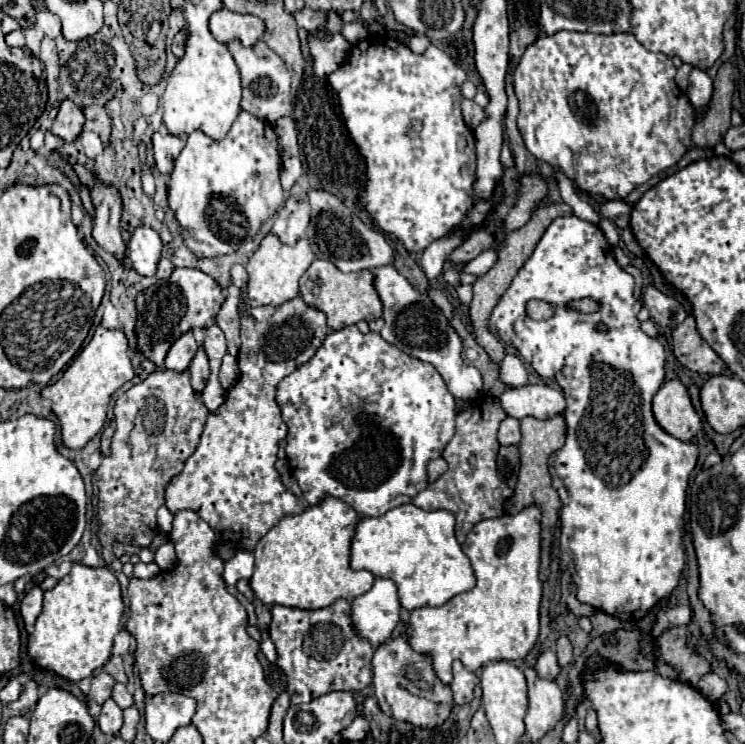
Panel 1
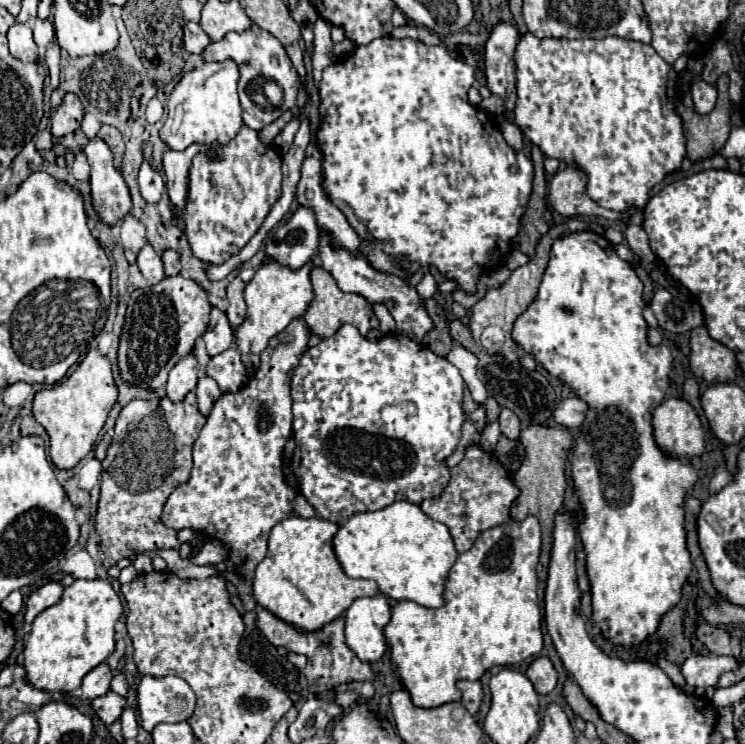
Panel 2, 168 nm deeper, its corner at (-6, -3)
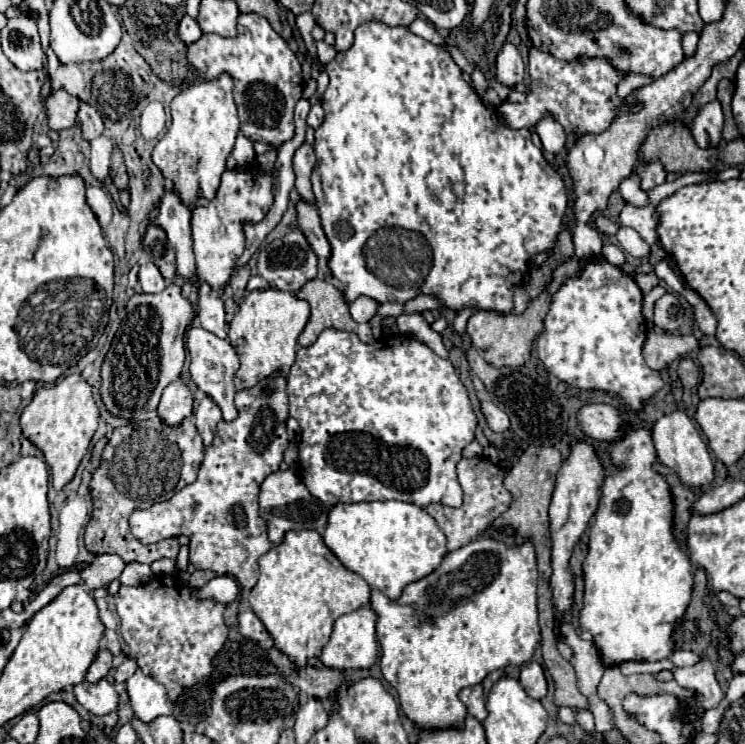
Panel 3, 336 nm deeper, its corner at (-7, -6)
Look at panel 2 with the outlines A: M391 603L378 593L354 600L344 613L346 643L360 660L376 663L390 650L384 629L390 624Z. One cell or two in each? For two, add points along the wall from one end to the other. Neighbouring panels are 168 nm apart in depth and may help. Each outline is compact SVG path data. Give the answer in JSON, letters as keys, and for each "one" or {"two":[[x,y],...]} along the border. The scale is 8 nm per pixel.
{"A":"one"}

